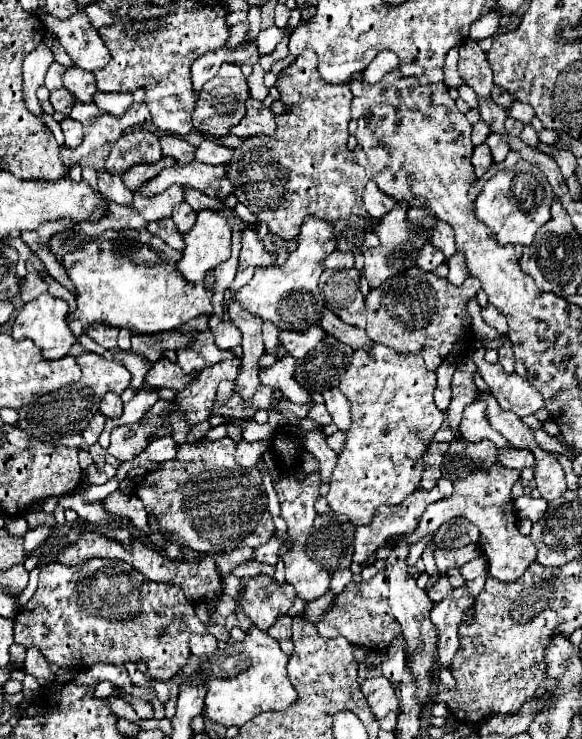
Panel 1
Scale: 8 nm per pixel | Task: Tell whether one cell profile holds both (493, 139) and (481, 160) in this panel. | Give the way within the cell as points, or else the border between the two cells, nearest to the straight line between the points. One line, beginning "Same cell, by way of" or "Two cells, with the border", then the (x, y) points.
Two cells, with the border (485, 143), (490, 148), (493, 163)

